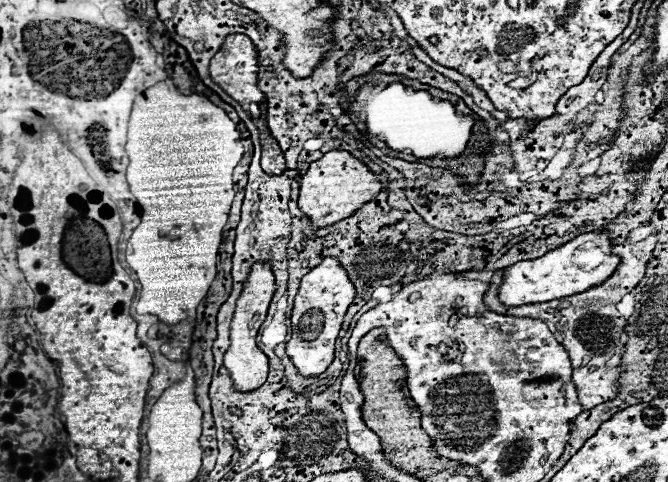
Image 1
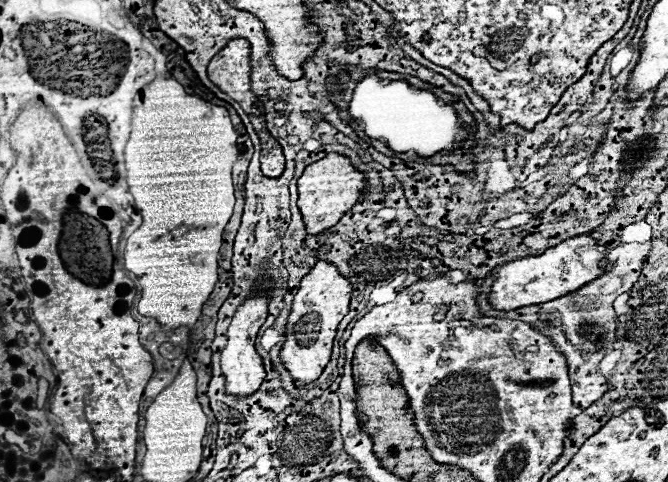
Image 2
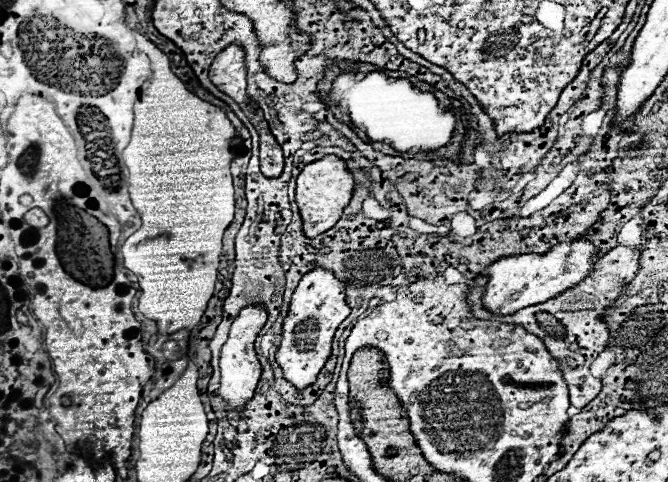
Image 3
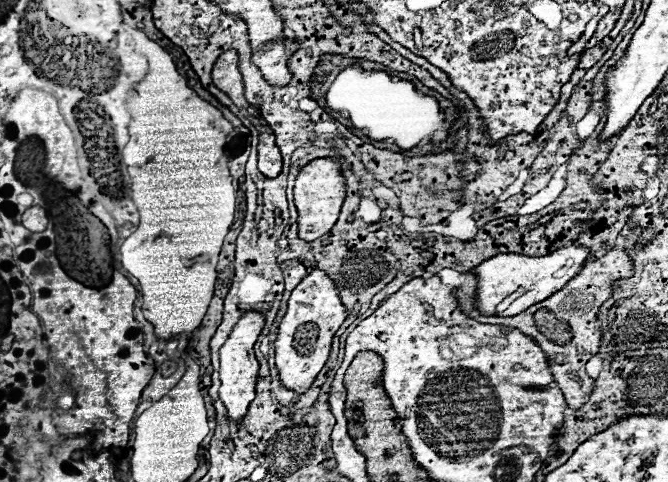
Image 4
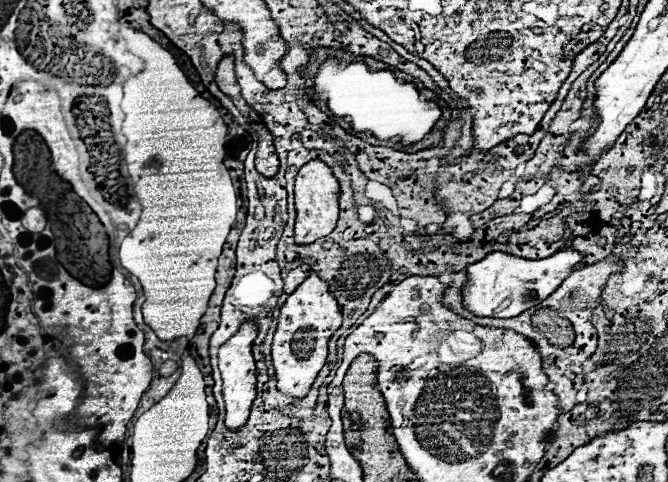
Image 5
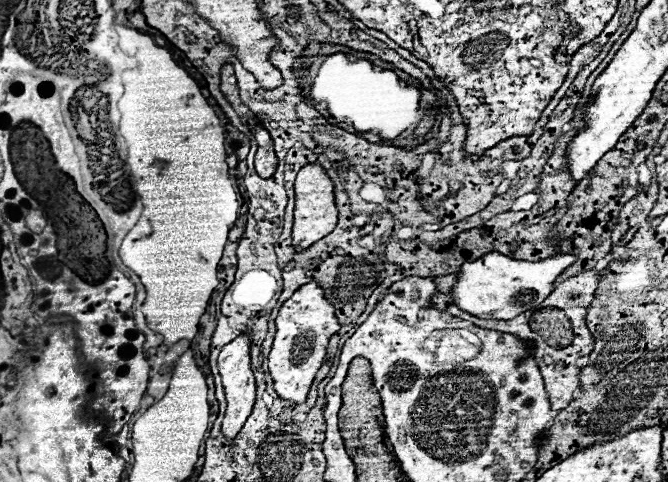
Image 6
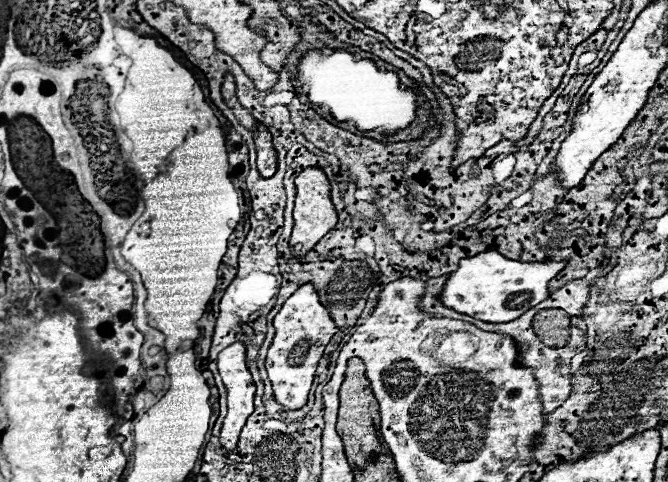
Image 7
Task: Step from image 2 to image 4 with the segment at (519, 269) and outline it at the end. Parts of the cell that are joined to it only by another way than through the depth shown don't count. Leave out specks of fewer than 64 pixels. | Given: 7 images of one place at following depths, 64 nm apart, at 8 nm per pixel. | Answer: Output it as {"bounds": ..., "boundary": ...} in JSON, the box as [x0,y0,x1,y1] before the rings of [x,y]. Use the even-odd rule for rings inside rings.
{"bounds":[472,244,590,316],"boundary":[[[578,244],[572,246],[564,246],[558,248],[556,252],[548,254],[548,256],[522,256],[522,254],[496,254],[488,260],[484,260],[480,266],[476,266],[472,270],[472,274],[476,274],[478,278],[478,286],[476,286],[476,298],[474,298],[474,306],[480,308],[482,314],[496,314],[496,316],[512,316],[512,314],[520,314],[520,310],[526,310],[542,300],[546,300],[548,296],[552,296],[554,292],[562,290],[566,286],[566,282],[570,278],[574,278],[586,258],[588,258],[590,250]],[[516,290],[524,290],[522,296],[518,296],[506,310],[496,312],[496,306],[508,298],[512,292]]]}

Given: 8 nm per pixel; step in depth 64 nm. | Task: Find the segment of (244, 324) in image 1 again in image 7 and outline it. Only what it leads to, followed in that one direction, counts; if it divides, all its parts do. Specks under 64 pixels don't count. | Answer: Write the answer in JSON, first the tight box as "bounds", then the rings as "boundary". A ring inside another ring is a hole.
{"bounds":[218,342,256,454],"boundary":[[[236,342],[218,354],[218,370],[228,390],[228,416],[220,434],[222,450],[228,454],[236,448],[242,426],[254,412],[256,386],[246,368],[246,348],[242,342]]]}

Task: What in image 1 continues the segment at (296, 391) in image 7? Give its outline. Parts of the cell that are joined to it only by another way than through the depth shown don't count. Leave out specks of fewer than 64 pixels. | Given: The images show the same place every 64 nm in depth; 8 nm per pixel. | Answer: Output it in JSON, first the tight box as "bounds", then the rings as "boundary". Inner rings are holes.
{"bounds":[286,258,354,378],"boundary":[[[324,258],[302,278],[292,308],[292,338],[286,342],[286,354],[300,376],[316,378],[332,364],[338,330],[354,296],[354,284],[350,282],[340,262],[334,258]]]}

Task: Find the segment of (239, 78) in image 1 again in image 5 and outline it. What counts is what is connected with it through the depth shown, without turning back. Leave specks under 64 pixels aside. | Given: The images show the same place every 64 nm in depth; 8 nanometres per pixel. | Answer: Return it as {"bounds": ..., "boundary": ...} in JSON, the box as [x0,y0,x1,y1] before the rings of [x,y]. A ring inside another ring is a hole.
{"bounds":[216,56,250,116],"boundary":[[[224,56],[218,64],[216,70],[216,82],[220,86],[220,90],[234,102],[234,106],[242,112],[242,116],[250,114],[250,106],[244,102],[244,98],[240,96],[240,86],[236,84],[236,74],[234,74],[234,58],[232,56]]]}

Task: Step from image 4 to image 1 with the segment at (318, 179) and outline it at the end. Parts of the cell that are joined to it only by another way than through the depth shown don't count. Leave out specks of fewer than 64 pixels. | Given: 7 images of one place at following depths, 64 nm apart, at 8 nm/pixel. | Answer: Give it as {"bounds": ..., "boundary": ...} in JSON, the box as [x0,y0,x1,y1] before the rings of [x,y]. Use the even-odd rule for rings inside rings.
{"bounds":[300,150,382,230],"boundary":[[[330,150],[320,160],[312,162],[300,180],[300,210],[310,218],[314,230],[340,222],[354,214],[362,204],[372,200],[382,190],[378,178],[366,168],[364,162],[344,150]]]}

